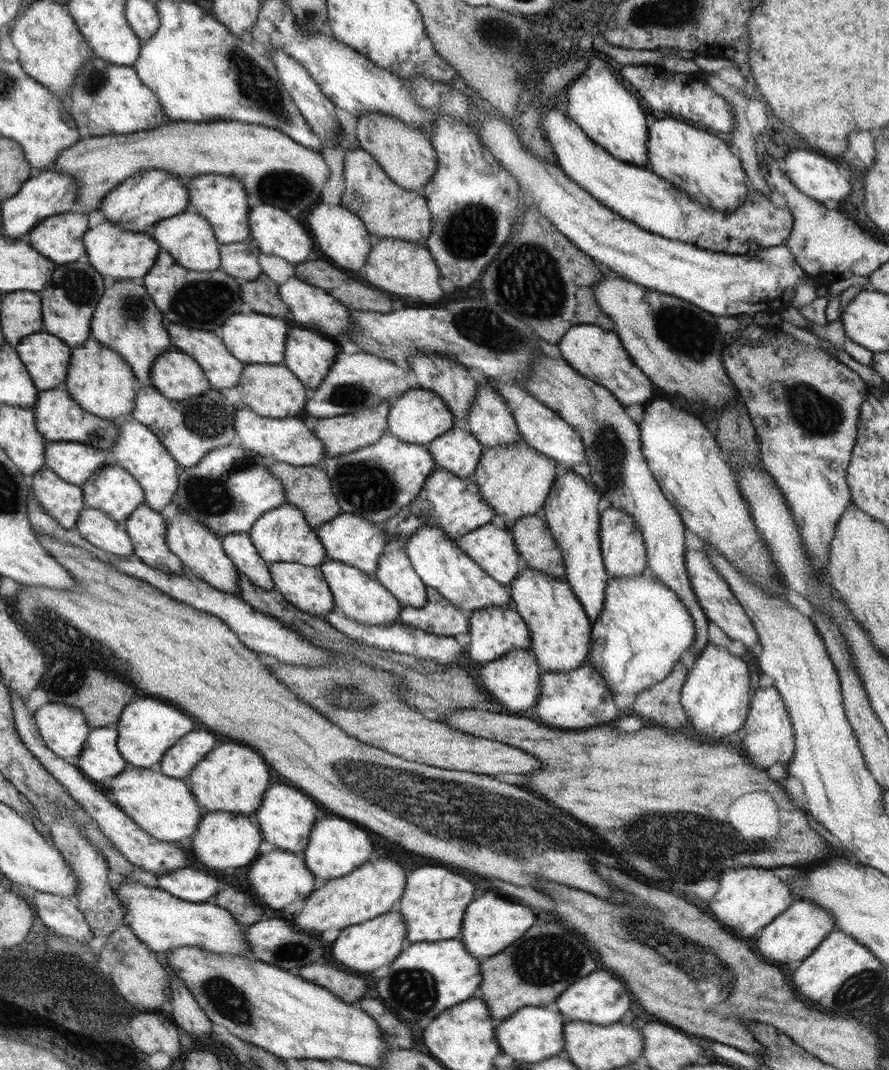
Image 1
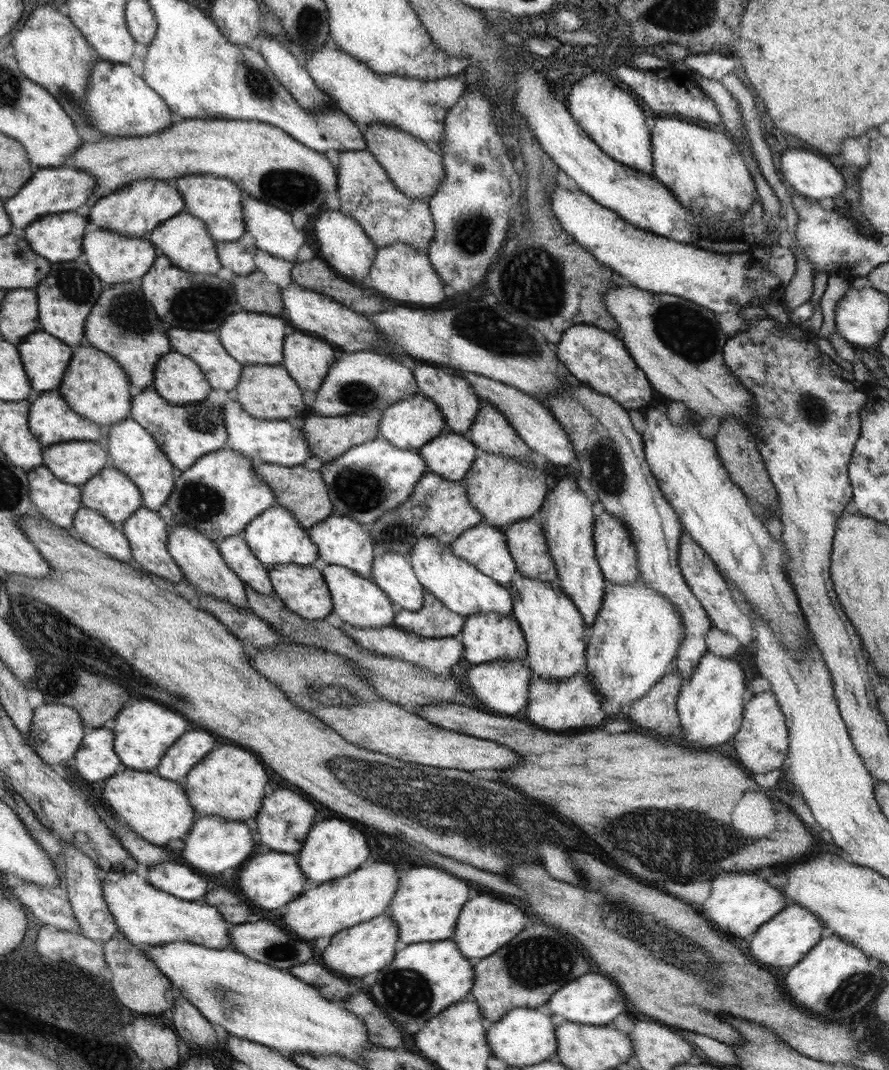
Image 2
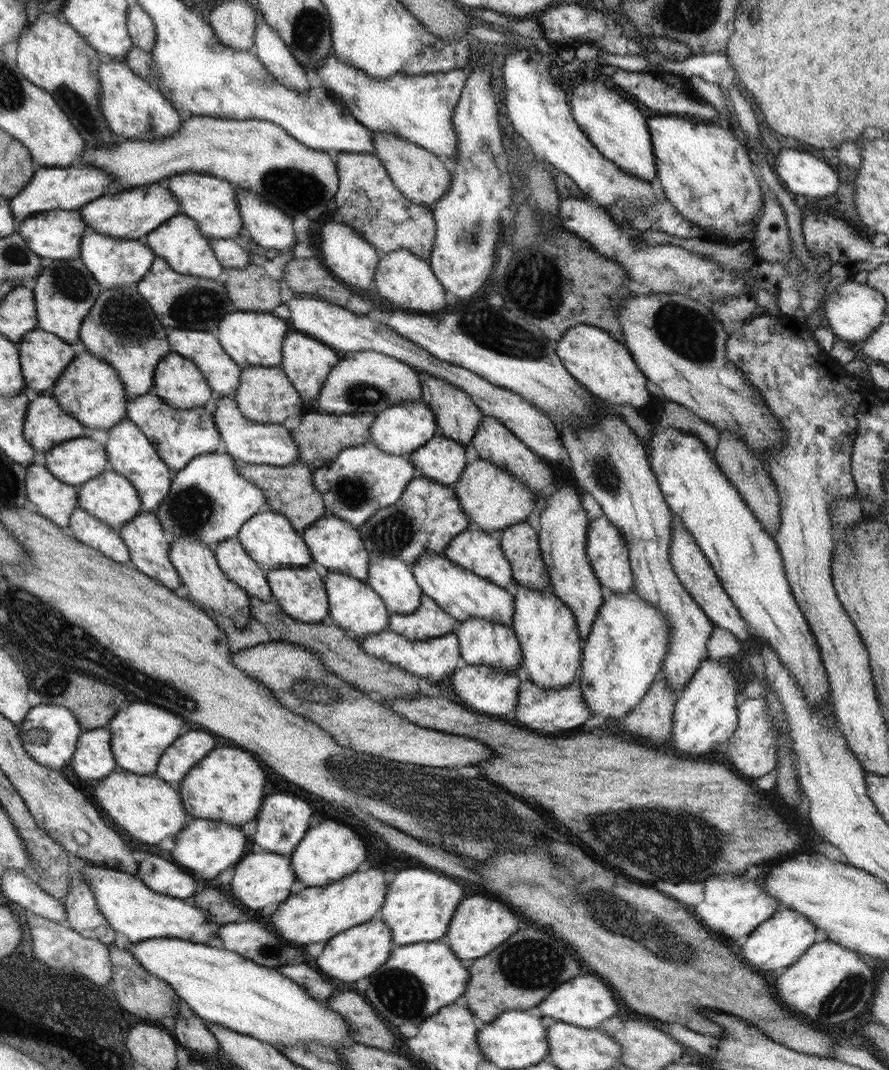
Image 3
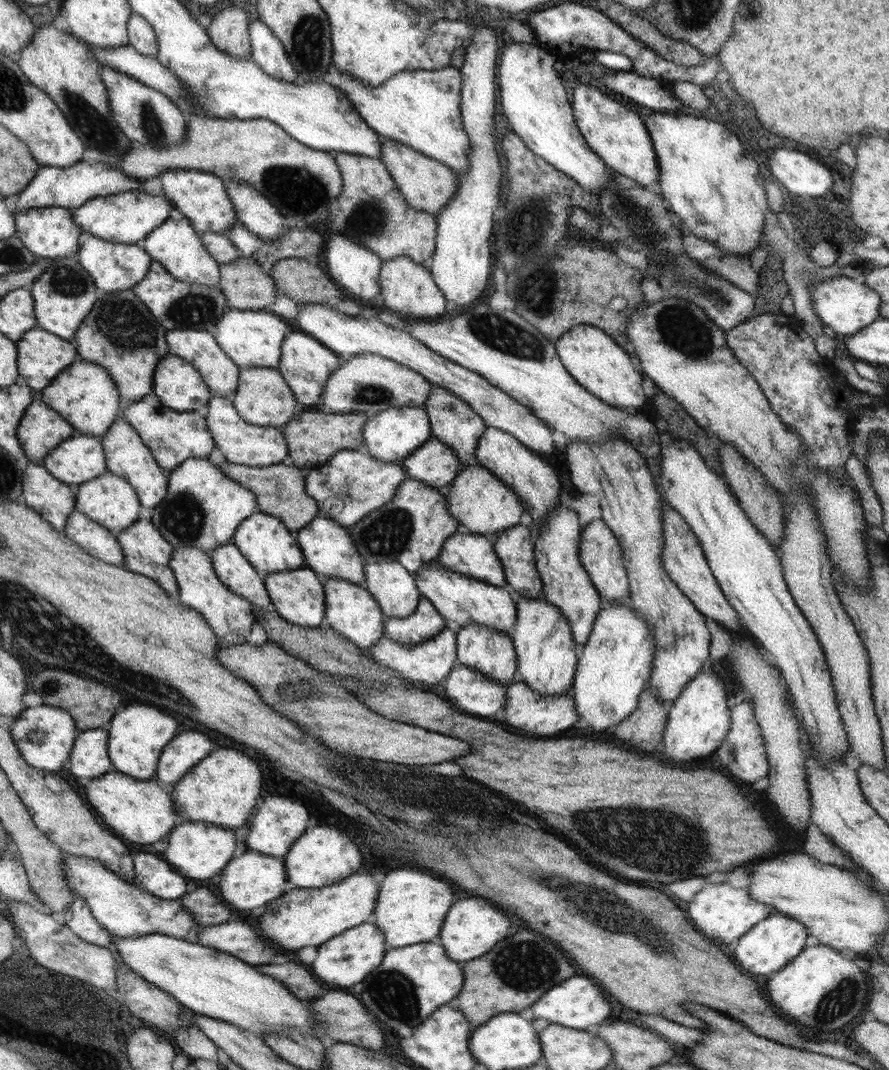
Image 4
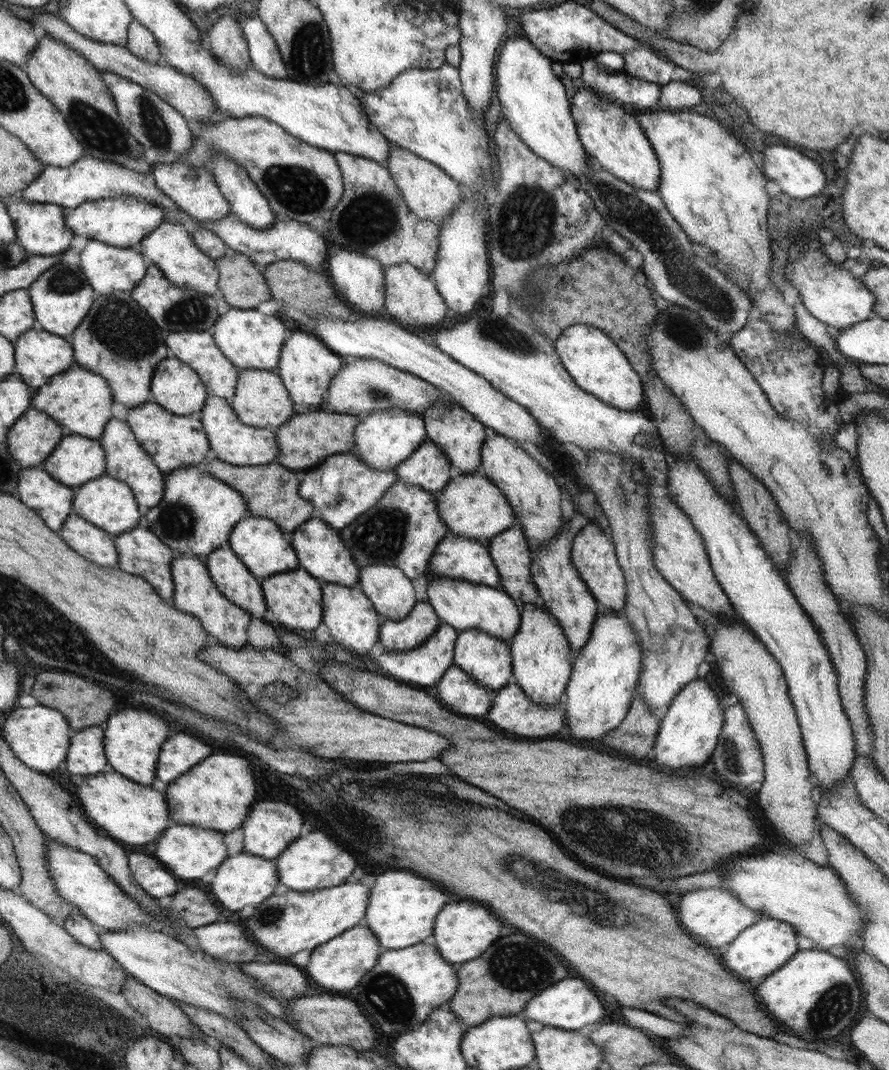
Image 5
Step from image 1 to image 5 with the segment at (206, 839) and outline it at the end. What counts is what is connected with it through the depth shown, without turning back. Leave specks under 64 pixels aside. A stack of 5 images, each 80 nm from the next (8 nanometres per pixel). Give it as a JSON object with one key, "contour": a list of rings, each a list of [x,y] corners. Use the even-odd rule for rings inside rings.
{"contour":[[[173,823],[164,829],[156,840],[154,856],[163,865],[182,880],[200,879],[207,872],[218,870],[220,864],[228,857],[227,846],[224,844],[224,832],[200,828],[199,826],[186,826]]]}

